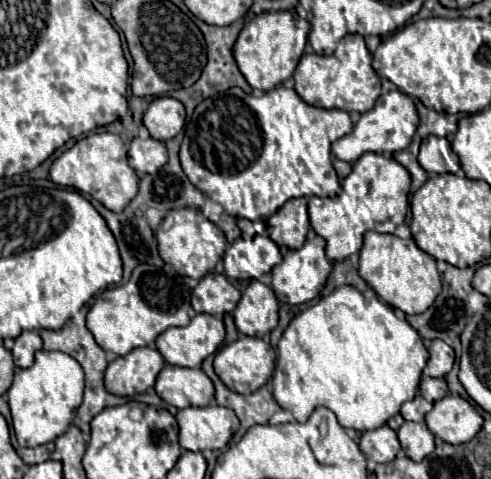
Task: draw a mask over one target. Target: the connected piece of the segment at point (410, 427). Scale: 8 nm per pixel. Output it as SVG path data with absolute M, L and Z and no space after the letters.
M405 421L399 427L397 435L399 435L399 443L401 443L401 447L409 459L421 461L429 453L433 453L433 447L435 447L433 445L433 433L425 427L425 423Z

